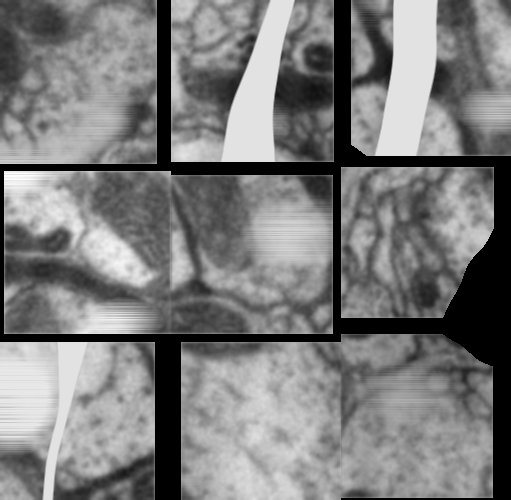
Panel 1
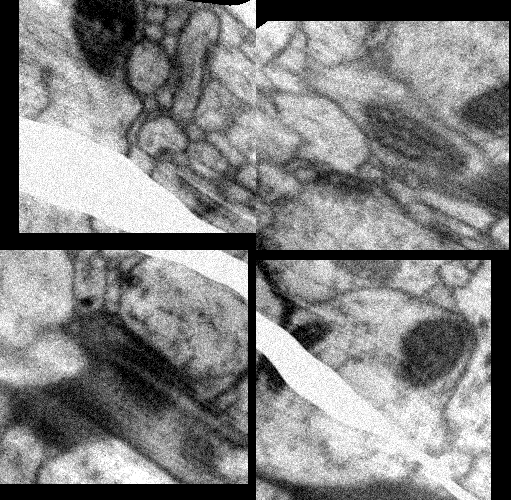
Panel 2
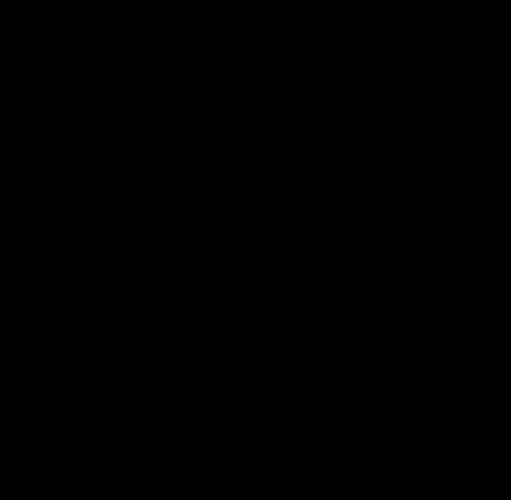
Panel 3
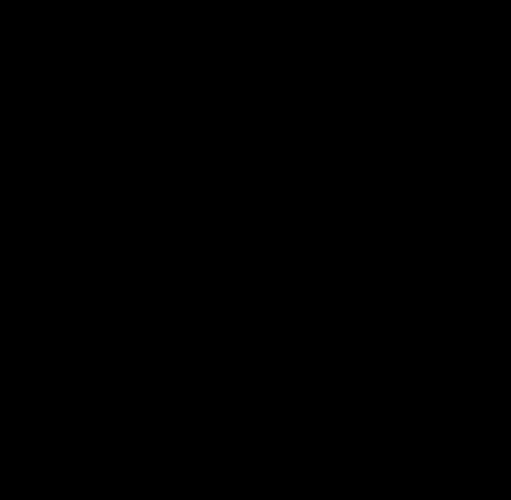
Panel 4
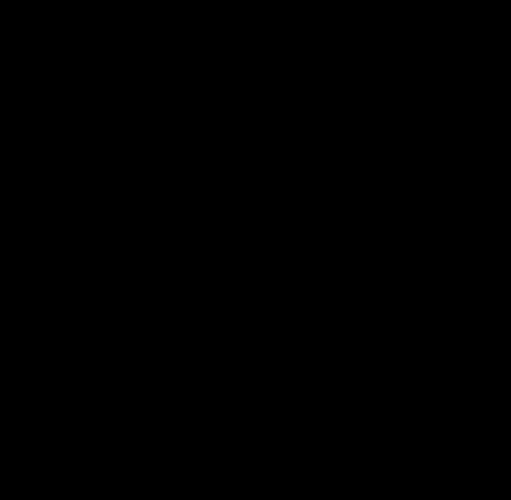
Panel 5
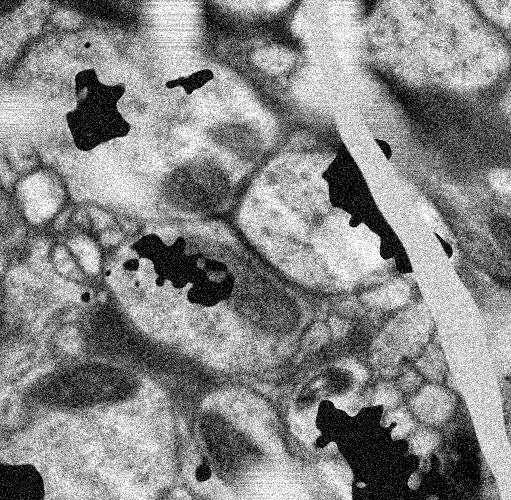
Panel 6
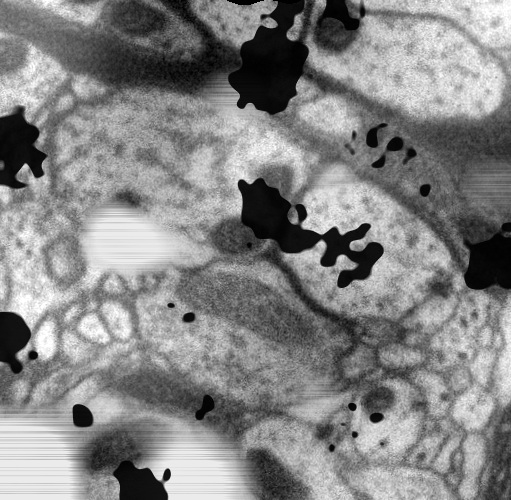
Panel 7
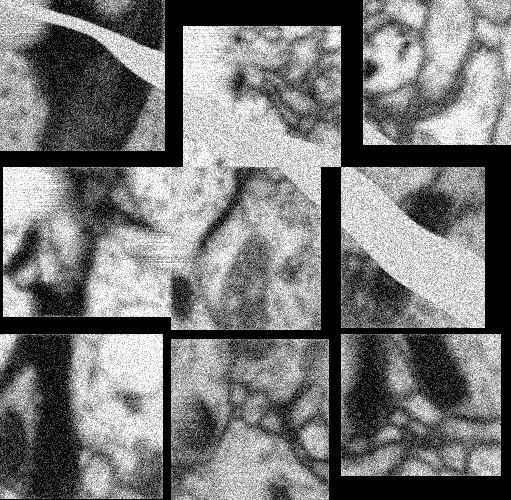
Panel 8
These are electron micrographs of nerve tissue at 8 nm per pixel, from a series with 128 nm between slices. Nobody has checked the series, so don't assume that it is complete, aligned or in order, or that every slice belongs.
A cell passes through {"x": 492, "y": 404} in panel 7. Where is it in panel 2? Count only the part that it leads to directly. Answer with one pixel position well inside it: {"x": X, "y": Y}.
{"x": 158, "y": 134}

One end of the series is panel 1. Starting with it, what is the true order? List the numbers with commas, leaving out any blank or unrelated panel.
1, 6, 7, 8, 2

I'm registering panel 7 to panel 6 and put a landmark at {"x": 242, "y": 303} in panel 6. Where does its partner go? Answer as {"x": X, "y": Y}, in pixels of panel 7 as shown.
{"x": 289, "y": 341}

